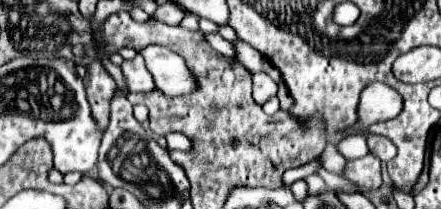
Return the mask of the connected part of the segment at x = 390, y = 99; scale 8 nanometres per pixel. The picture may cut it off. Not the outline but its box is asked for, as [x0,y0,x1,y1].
[359,83,403,125]

